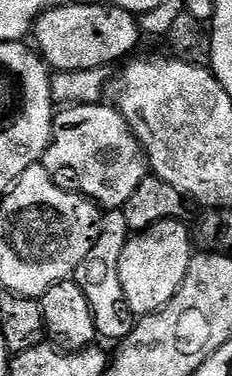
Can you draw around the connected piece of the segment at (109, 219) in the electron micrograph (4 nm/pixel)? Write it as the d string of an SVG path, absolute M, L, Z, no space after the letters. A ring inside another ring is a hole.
M104 211L99 221L99 233L93 242L93 250L89 250L89 254L85 254L81 266L77 266L73 277L75 284L81 286L81 294L85 294L85 298L89 298L89 310L93 310L93 322L95 323L96 333L102 339L104 336L105 339L115 340L115 342L122 342L135 329L137 323L135 313L129 310L129 306L125 302L125 290L121 290L121 254L125 250L128 239L129 229L125 222L123 211Z

